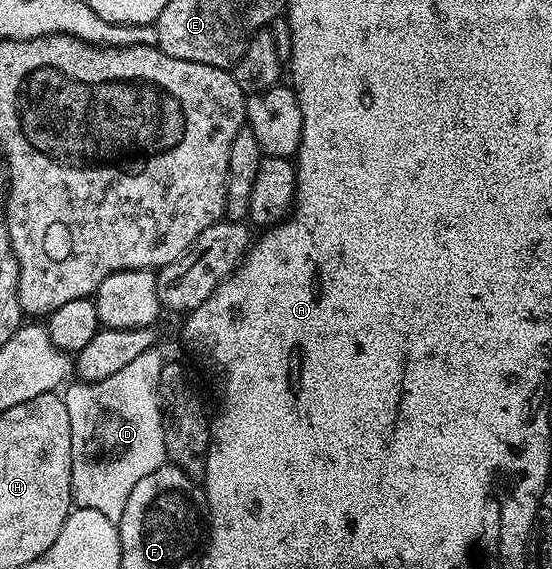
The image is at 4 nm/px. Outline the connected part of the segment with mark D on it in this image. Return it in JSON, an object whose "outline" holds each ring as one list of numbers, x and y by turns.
{"outline":[[154,347,143,351,116,375,102,381,70,384,63,393,71,419,73,505,99,511,114,523,121,520,127,495,131,495,135,483,167,461,161,401,157,397,159,375,167,361,159,350]]}

